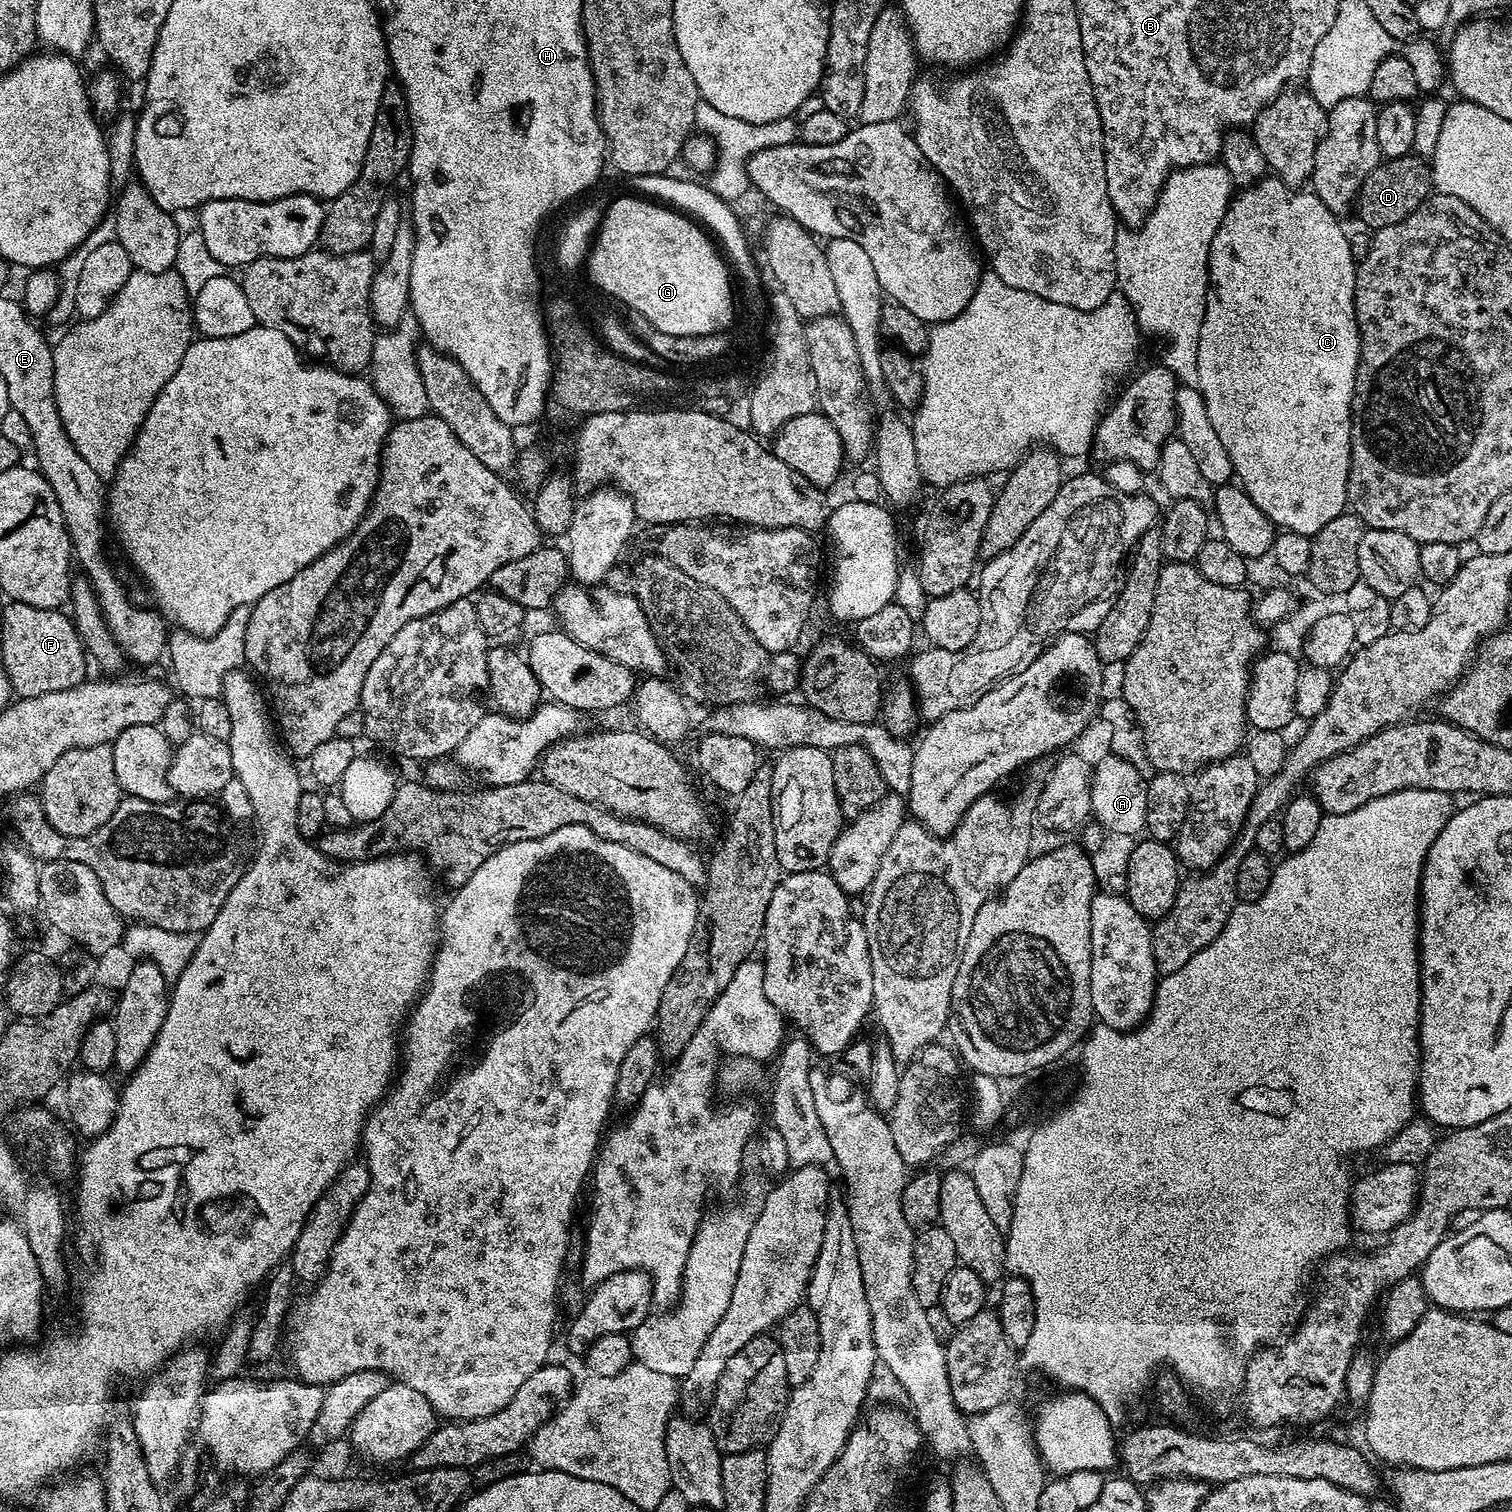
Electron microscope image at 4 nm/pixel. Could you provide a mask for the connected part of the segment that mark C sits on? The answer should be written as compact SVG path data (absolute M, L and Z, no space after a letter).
M1265 178L1259 180L1256 184L1249 184L1243 190L1237 191L1232 197L1232 204L1226 210L1222 226L1218 230L1218 234L1214 234L1214 242L1210 246L1210 258L1208 259L1208 301L1206 302L1206 310L1204 311L1204 321L1200 327L1200 341L1198 342L1198 366L1196 367L1196 380L1200 389L1200 395L1204 398L1206 406L1206 414L1210 418L1210 422L1216 430L1218 436L1222 438L1222 444L1226 446L1226 450L1230 454L1232 466L1235 475L1240 476L1240 480L1244 483L1242 487L1243 493L1247 499L1252 500L1254 506L1258 506L1258 510L1262 514L1269 517L1272 523L1283 529L1285 533L1294 535L1302 535L1313 537L1318 534L1318 530L1322 530L1322 526L1326 526L1326 522L1334 522L1334 518L1338 518L1346 510L1348 504L1348 471L1352 465L1352 399L1356 393L1356 371L1360 365L1360 331L1356 325L1356 303L1354 302L1354 294L1356 293L1356 270L1358 267L1357 257L1352 257L1352 244L1348 241L1348 236L1344 233L1341 217L1334 215L1327 206L1322 202L1322 198L1318 198L1315 192L1311 190L1293 190L1289 185L1285 184L1279 178Z

